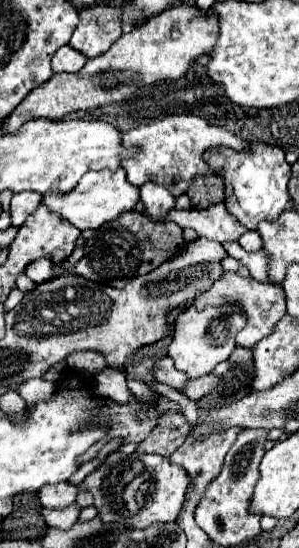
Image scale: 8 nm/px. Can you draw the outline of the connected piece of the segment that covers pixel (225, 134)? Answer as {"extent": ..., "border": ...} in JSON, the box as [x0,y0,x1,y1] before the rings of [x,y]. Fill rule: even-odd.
{"extent":[121,115,249,197],"border":[[[169,115],[161,121],[155,121],[151,125],[139,125],[127,133],[123,133],[121,139],[123,147],[139,147],[139,153],[127,161],[121,161],[121,167],[127,171],[127,181],[131,185],[141,187],[147,181],[155,181],[163,187],[167,187],[175,197],[187,191],[189,183],[197,175],[211,175],[213,171],[207,167],[203,153],[211,147],[231,147],[231,149],[243,149],[249,143],[231,131],[223,127],[213,127],[205,119],[197,115]]]}

